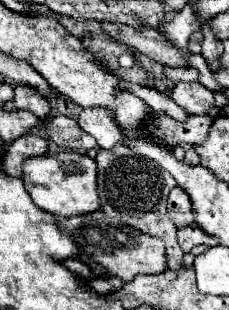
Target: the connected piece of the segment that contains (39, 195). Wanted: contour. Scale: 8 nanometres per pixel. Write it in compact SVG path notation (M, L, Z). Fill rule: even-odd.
M80 152L42 154L26 158L22 164L22 180L34 204L56 216L78 216L100 210L96 192L96 162Z

